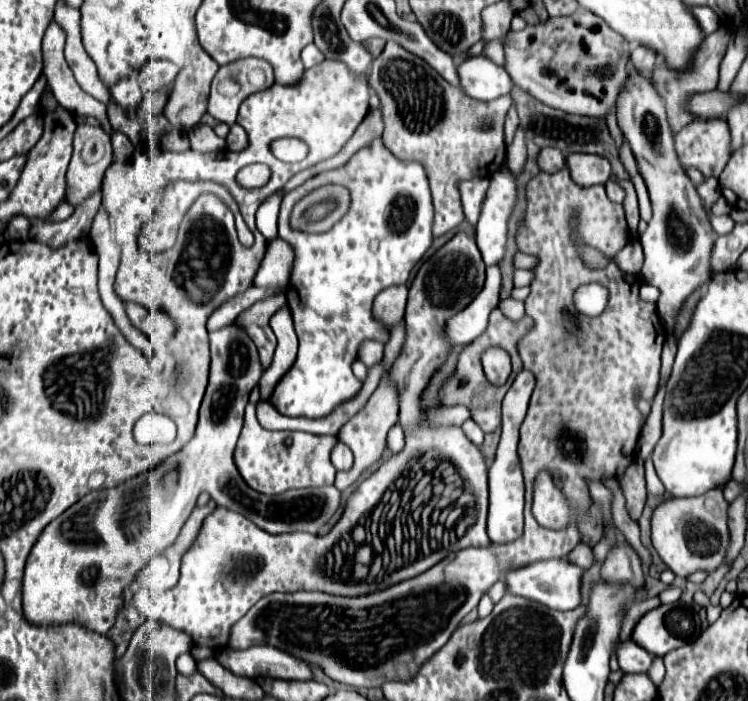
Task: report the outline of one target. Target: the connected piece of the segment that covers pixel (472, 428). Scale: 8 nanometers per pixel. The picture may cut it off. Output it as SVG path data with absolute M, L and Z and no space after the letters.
M468 419L464 425L462 425L462 431L464 431L464 435L474 443L474 445L482 445L484 443L484 431L476 425L476 423L472 423L472 419Z

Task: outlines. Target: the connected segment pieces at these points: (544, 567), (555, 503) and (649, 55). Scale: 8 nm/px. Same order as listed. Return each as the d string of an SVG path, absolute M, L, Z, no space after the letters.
M566 557L562 559L550 559L550 561L538 561L532 563L528 567L516 569L516 571L508 571L504 575L504 581L508 583L508 593L512 595L520 595L526 599L534 599L550 609L558 609L558 611L568 611L568 609L576 609L580 605L580 585L582 585L582 575L586 569L570 563Z
M544 471L536 477L536 487L534 487L534 505L532 513L536 521L544 527L550 529L562 529L568 525L568 503L564 503L564 495L560 489L554 485L552 477Z
M638 45L638 47L632 49L630 59L632 59L632 63L636 65L636 69L648 73L648 71L654 67L654 63L656 63L656 53L650 51L650 49L644 47L644 45Z

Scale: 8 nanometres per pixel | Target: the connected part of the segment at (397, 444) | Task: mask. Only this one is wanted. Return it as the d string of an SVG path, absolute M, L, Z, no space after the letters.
M390 429L387 439L388 448L392 453L398 453L405 445L405 435L402 429Z

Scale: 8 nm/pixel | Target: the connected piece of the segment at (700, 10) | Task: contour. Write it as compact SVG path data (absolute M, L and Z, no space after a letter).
M690 7L690 13L694 15L694 19L698 21L698 27L704 35L714 33L720 25L718 25L718 17L710 7Z

